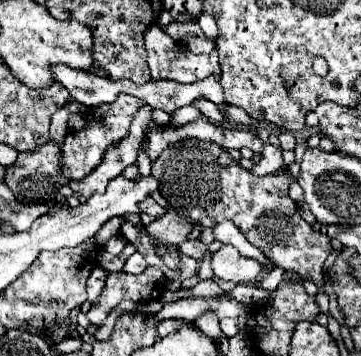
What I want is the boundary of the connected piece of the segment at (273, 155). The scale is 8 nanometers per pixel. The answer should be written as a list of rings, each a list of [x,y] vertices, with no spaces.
[[[258,126],[256,132],[263,141],[264,151],[262,151],[262,159],[250,169],[250,173],[256,175],[256,177],[264,177],[264,175],[274,173],[274,171],[280,169],[280,165],[282,165],[282,149],[270,145],[269,133],[264,127]]]

